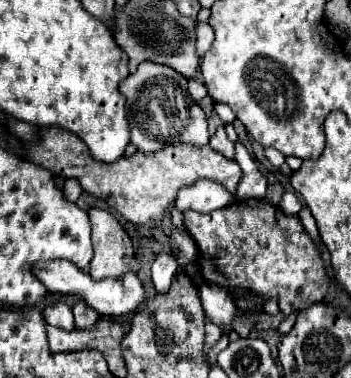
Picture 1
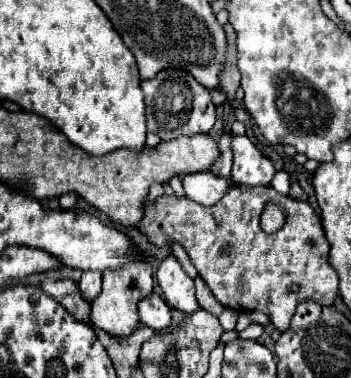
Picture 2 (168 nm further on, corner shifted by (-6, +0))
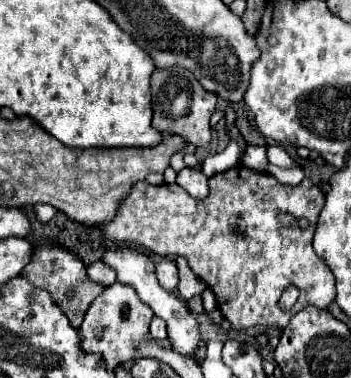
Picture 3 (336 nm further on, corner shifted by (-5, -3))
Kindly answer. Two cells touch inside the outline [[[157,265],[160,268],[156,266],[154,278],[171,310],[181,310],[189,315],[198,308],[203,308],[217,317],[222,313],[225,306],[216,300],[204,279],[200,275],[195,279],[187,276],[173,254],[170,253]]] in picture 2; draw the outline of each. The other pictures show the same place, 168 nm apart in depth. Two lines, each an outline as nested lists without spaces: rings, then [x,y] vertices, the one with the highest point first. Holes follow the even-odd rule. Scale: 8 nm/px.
[[[170,253],[157,265],[160,268],[156,266],[154,278],[171,310],[181,310],[189,315],[201,308],[195,295],[195,279],[187,276],[173,254]]]
[[[200,275],[195,278],[195,295],[200,307],[209,314],[218,317],[225,308],[225,306],[222,306],[222,304],[216,300],[216,297],[213,296],[212,291]]]

